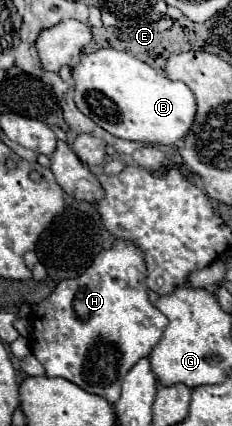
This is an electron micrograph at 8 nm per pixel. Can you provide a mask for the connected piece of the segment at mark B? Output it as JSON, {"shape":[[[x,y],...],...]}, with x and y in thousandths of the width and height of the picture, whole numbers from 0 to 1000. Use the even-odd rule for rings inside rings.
{"shape":[[[470,110],[470,115],[418,115],[401,124],[358,129],[323,153],[306,153],[306,176],[323,190],[332,256],[496,322],[651,336],[651,340],[737,340],[737,336],[780,331],[832,289],[841,261],[849,261],[841,228],[797,195],[720,185],[707,153],[694,167],[677,167],[668,157],[642,157],[634,148],[599,143],[591,134],[556,124]]]}

